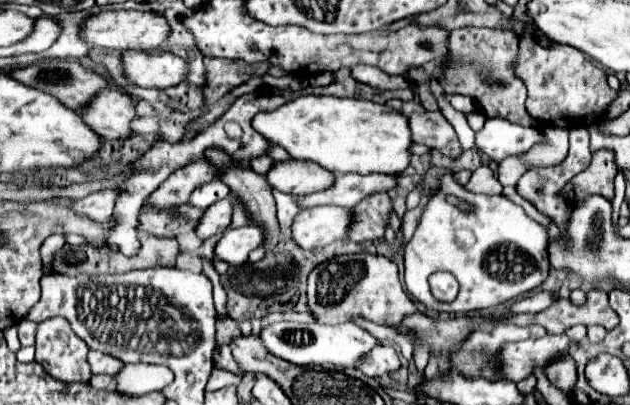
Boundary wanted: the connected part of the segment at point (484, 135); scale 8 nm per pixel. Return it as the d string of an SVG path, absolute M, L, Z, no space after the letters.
M487 119L485 127L477 131L477 149L501 163L505 157L527 153L533 145L545 141L545 135L533 127L521 127L505 119Z

